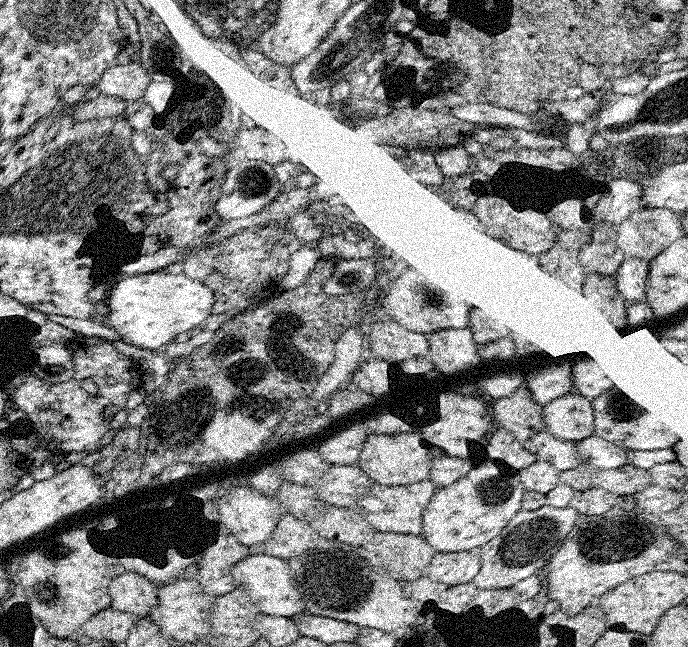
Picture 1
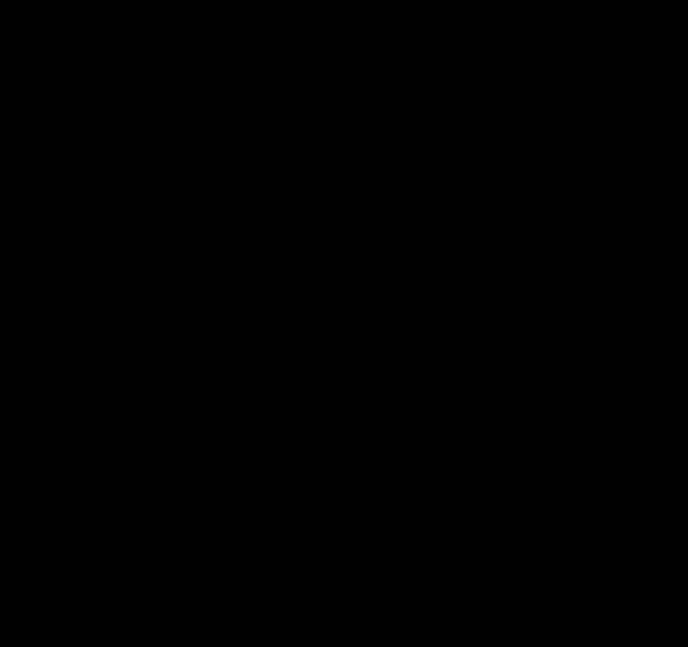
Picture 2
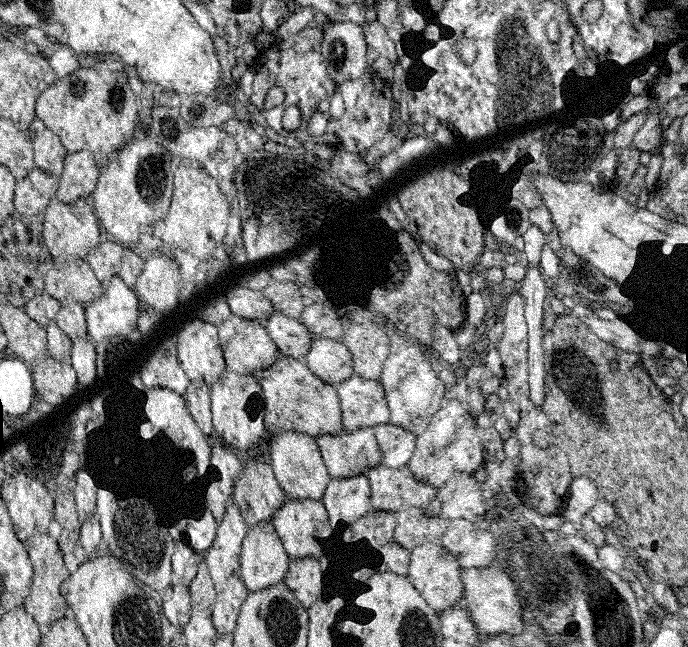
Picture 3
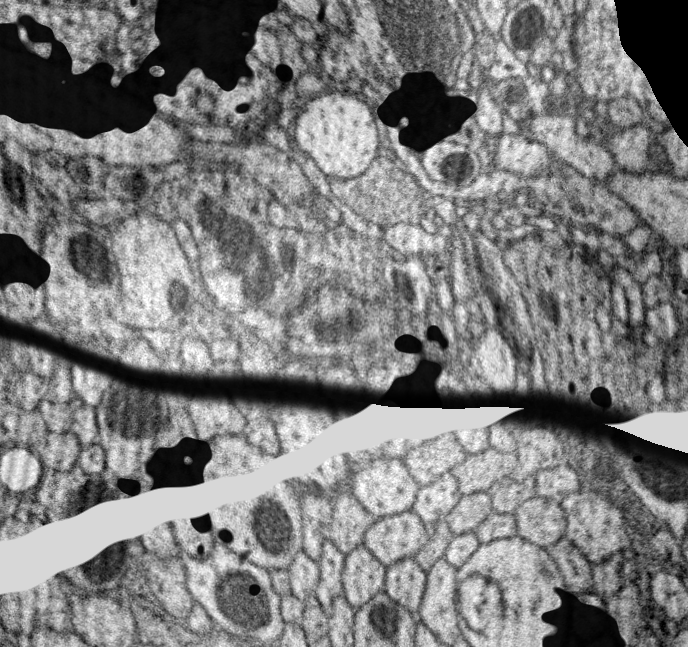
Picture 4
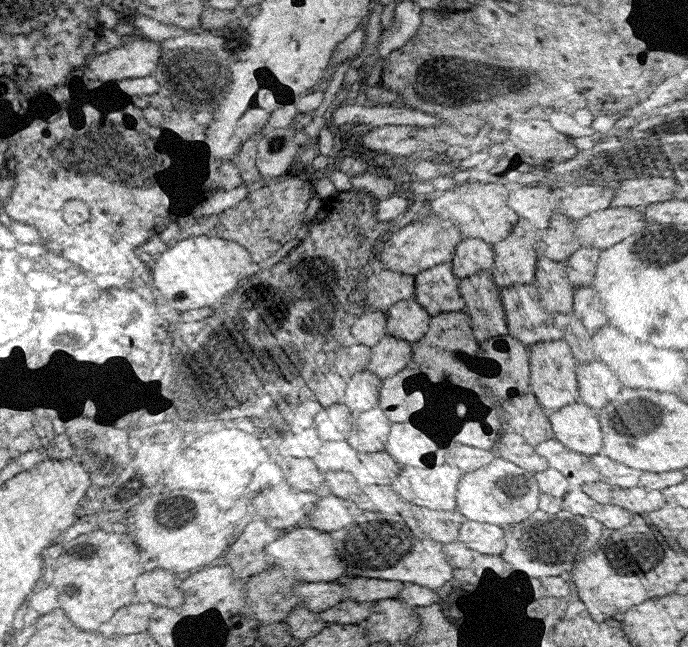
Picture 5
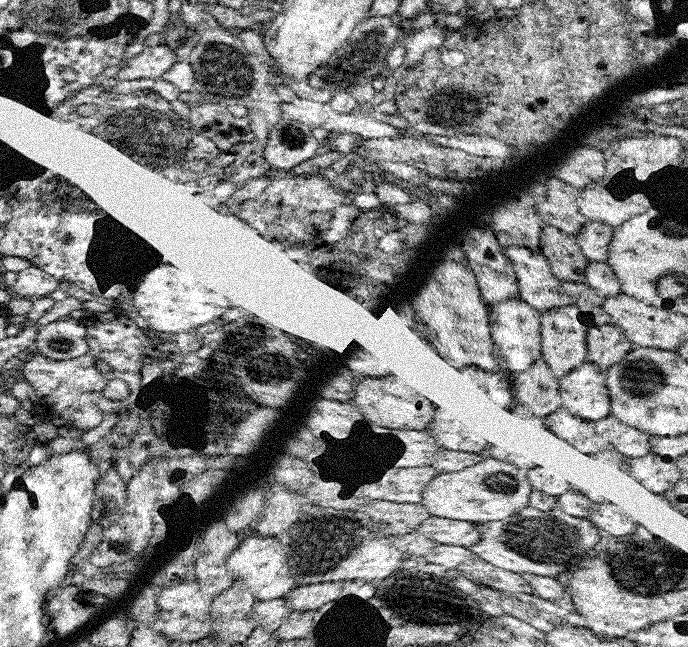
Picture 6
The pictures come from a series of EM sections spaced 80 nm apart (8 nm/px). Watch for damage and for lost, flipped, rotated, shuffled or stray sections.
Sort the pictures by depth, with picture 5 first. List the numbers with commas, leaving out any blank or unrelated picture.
5, 3, 6, 1, 4

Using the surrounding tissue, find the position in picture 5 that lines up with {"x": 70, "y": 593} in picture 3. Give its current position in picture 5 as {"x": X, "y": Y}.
{"x": 601, "y": 615}

